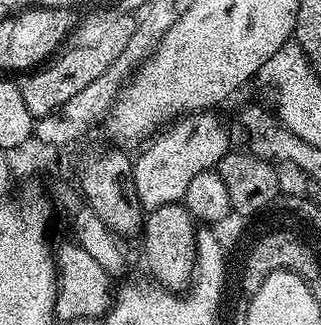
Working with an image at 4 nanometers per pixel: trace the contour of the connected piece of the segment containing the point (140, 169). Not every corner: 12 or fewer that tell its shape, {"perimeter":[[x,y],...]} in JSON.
{"perimeter":[[216,112],[161,129],[132,164],[145,211],[180,202],[230,150]]}

